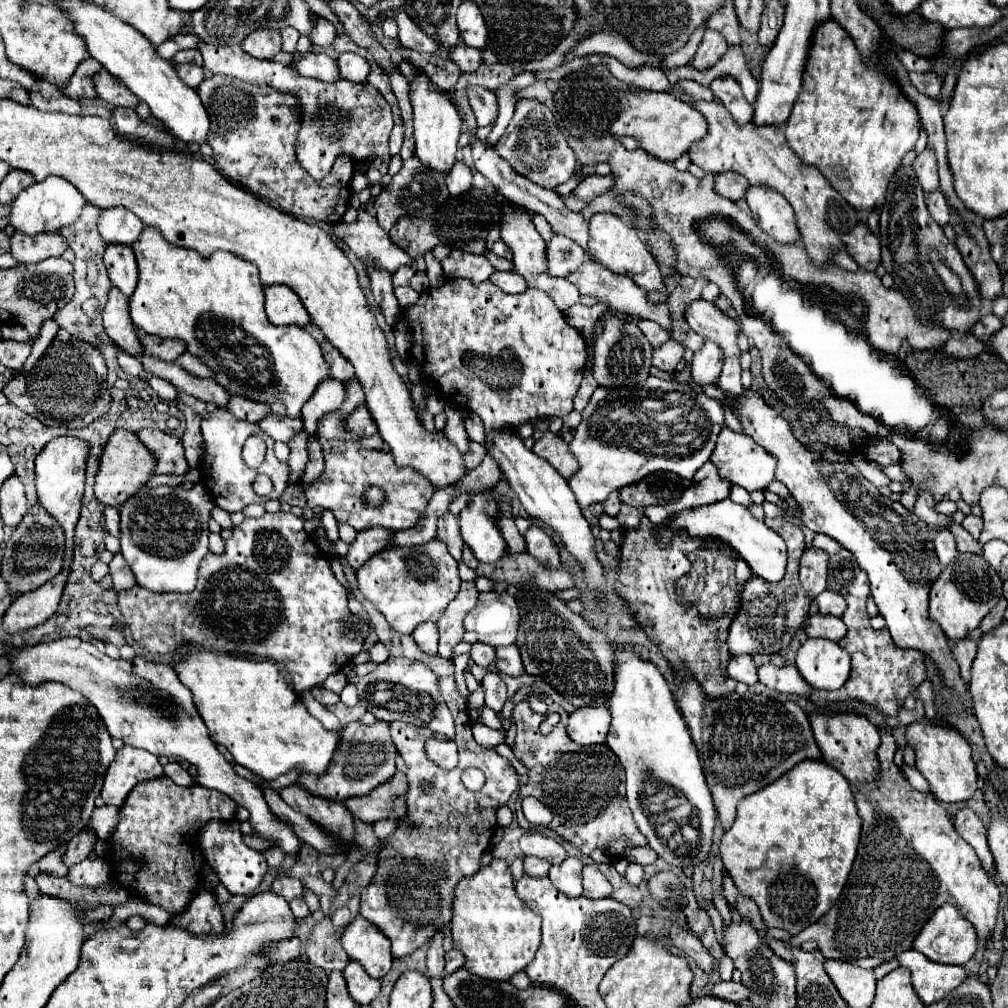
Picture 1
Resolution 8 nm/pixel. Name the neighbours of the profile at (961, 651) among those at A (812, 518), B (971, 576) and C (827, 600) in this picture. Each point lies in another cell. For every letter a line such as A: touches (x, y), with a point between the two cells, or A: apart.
A: touches (957, 665)
B: touches (958, 639)
C: apart

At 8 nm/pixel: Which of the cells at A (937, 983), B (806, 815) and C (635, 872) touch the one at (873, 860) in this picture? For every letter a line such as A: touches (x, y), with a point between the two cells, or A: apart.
A: touches (903, 951)
B: touches (852, 864)
C: apart

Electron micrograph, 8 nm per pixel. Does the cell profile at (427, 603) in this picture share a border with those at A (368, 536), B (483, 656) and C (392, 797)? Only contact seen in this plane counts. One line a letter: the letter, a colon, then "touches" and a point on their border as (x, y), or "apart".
A: touches (369, 559)
B: apart
C: apart

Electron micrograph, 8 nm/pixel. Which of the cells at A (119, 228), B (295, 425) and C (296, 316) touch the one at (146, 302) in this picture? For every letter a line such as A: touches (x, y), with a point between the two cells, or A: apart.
A: touches (139, 237)
B: touches (294, 416)
C: touches (270, 320)

